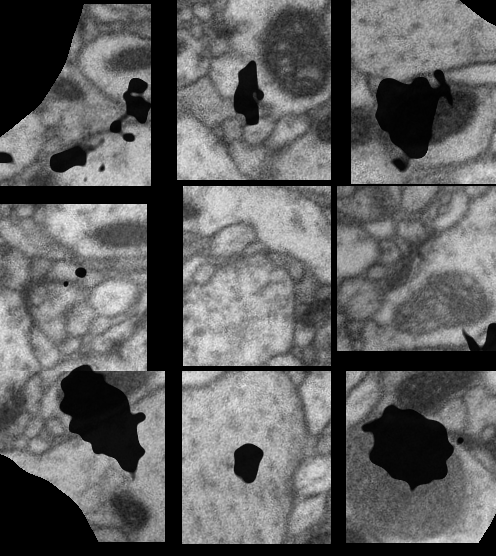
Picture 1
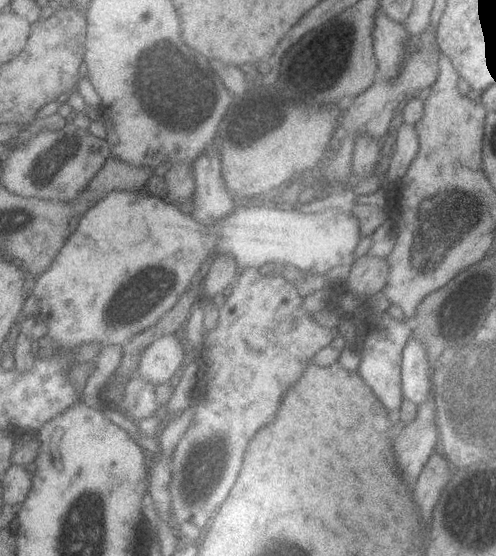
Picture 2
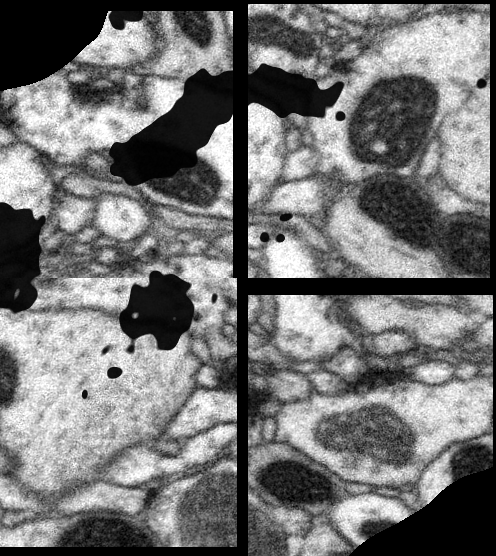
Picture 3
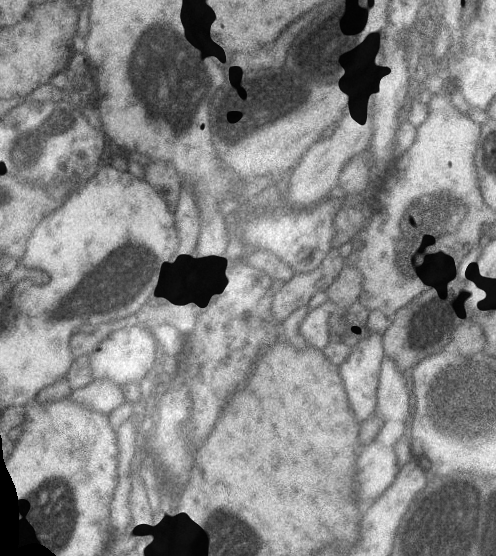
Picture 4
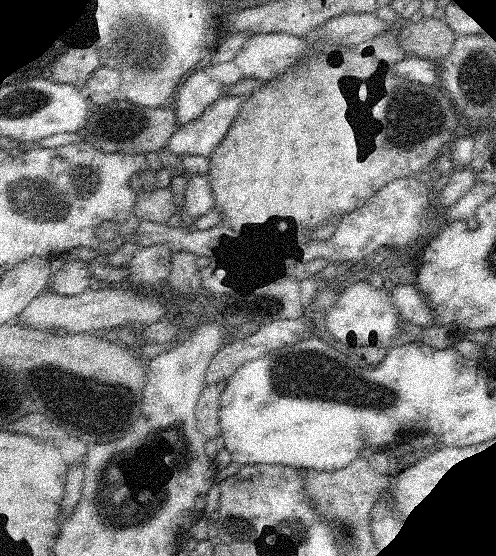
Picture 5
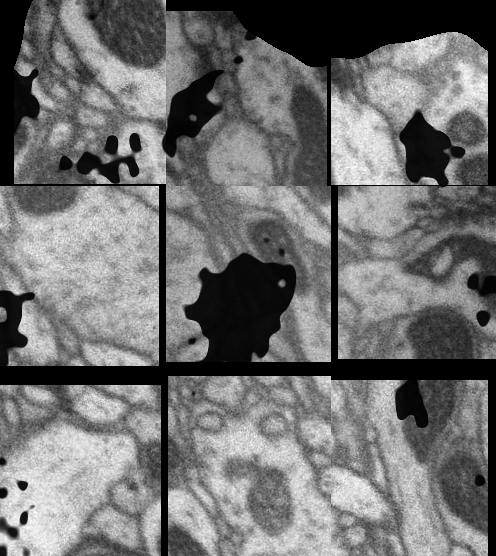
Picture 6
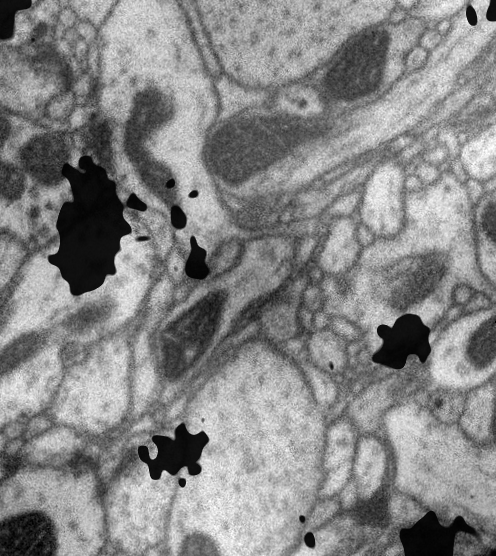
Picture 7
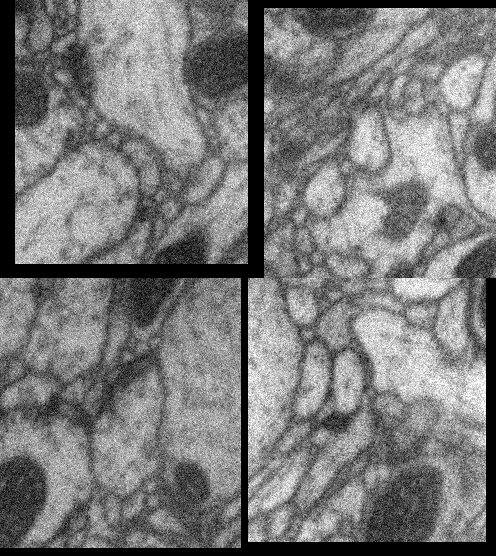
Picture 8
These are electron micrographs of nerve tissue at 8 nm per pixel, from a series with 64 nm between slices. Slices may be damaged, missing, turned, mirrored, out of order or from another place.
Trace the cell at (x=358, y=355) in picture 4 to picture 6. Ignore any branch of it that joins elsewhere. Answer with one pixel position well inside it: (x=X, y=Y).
(x=137, y=389)

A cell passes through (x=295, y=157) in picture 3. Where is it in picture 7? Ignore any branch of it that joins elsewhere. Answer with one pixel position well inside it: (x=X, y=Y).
(x=162, y=232)

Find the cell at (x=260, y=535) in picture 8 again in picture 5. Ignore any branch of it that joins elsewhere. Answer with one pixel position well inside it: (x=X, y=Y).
(x=432, y=37)

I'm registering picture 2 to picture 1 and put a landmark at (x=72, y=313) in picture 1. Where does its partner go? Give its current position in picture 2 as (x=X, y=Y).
(x=140, y=388)

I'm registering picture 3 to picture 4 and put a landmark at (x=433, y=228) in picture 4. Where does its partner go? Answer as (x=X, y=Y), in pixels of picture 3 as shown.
(x=371, y=438)

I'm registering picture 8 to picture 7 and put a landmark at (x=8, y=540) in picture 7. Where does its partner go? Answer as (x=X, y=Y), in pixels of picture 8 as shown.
(x=0, y=483)

